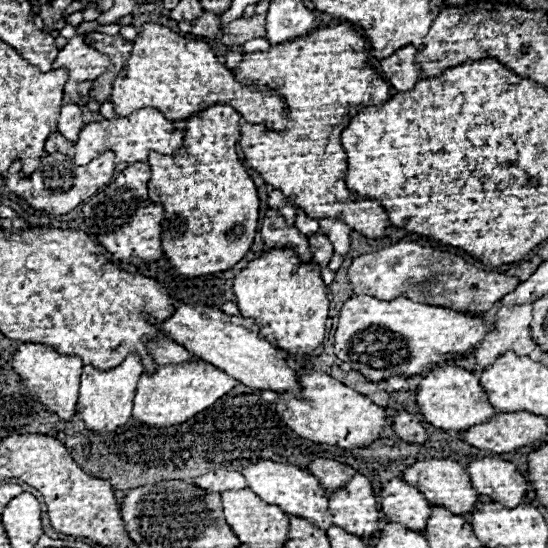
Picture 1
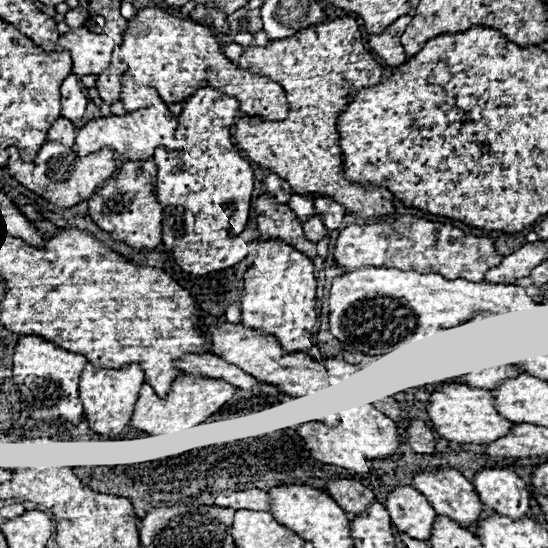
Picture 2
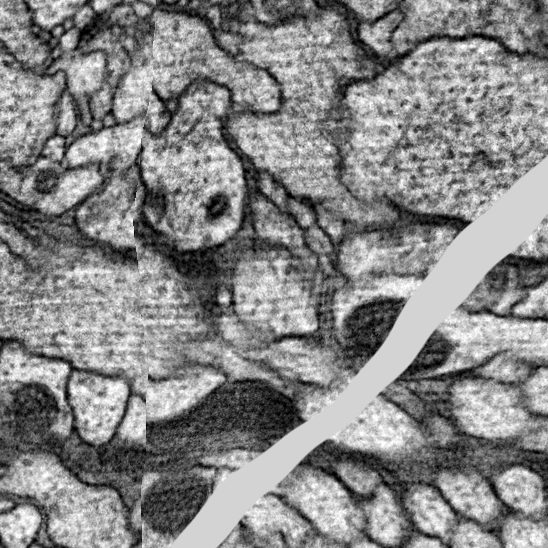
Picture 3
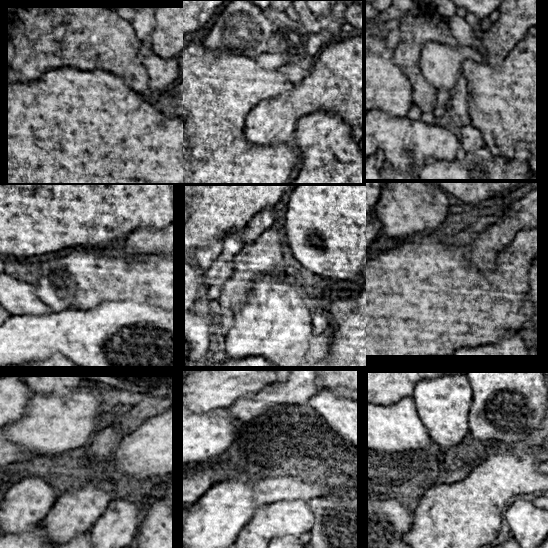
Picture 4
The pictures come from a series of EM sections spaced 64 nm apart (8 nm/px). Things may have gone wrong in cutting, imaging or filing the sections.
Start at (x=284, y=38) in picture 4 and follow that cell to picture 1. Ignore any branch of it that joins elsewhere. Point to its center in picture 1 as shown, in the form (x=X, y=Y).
(x=241, y=31)

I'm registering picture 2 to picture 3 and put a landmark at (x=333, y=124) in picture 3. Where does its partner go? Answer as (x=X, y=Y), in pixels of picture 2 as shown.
(x=340, y=128)

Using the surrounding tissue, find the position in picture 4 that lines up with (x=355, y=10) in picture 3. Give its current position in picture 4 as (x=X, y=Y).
(x=180, y=49)

